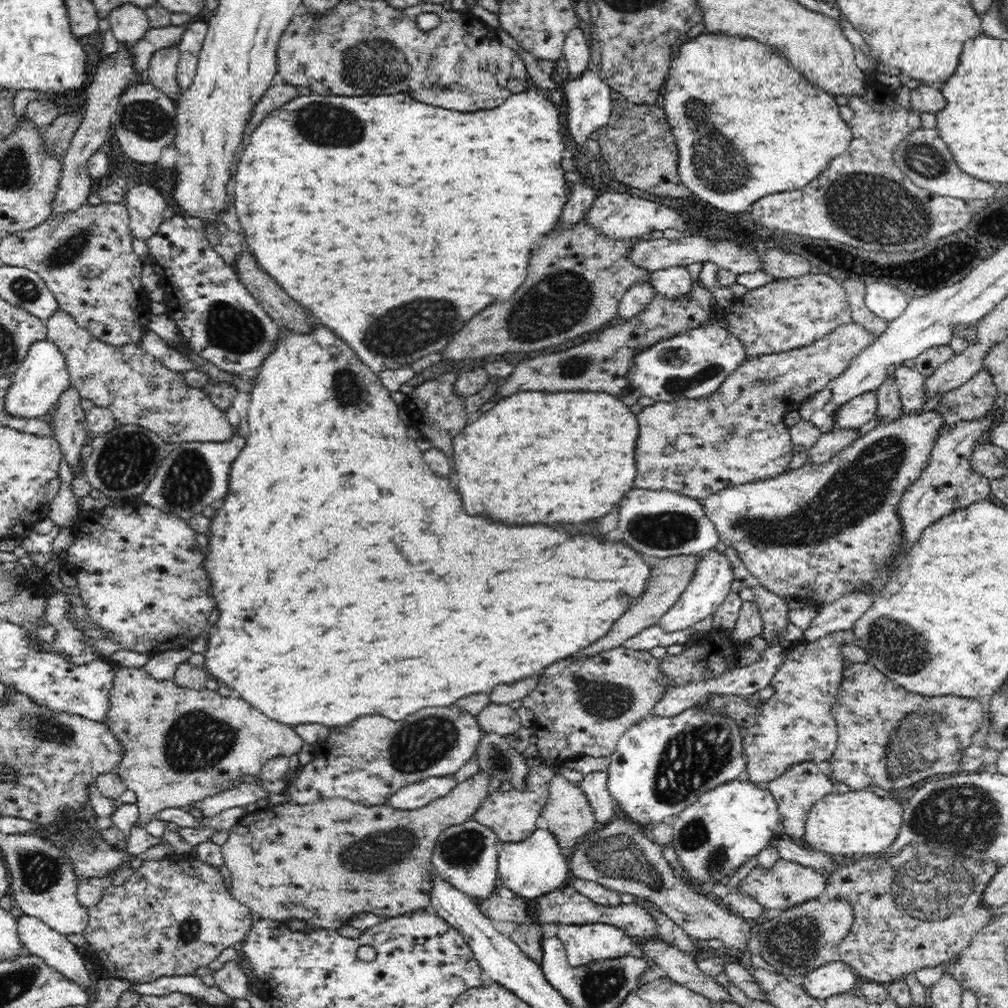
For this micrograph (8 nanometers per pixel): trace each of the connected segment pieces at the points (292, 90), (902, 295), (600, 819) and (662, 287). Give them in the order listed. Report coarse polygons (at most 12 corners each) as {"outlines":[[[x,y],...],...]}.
{"outlines":[[[288,83],[270,87],[257,102],[245,136],[250,136],[274,109],[303,90]],[[885,281],[867,284],[864,302],[886,322],[901,316],[906,293]],[[607,771],[585,774],[578,783],[599,827],[618,814]],[[686,267],[651,272],[662,296],[679,297],[693,281]]]}

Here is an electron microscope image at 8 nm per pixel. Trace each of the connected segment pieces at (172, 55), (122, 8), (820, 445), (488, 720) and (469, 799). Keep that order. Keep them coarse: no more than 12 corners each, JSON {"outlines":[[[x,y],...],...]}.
{"outlines":[[[179,45],[154,52],[146,82],[170,95],[183,92],[176,78]],[[129,2],[108,17],[120,46],[134,46],[151,27]],[[858,429],[822,434],[807,449],[808,463],[822,464],[849,447]],[[491,702],[476,718],[486,733],[507,736],[522,727],[509,705]],[[334,797],[247,812],[221,846],[260,919],[337,931],[429,908],[439,833],[419,809]]]}

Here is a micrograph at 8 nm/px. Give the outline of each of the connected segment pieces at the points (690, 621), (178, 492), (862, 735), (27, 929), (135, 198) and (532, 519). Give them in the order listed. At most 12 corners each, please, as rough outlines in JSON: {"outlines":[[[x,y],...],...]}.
{"outlines":[[[721,547],[702,553],[693,578],[660,617],[666,632],[694,626],[730,594]],[[246,439],[179,443],[141,501],[188,522],[226,496]],[[847,664],[831,778],[896,791],[959,773],[983,700]],[[35,916],[17,918],[18,941],[93,995],[80,949]],[[152,186],[125,194],[133,237],[158,232],[167,202]],[[517,392],[453,436],[462,508],[586,524],[632,490],[618,396]]]}

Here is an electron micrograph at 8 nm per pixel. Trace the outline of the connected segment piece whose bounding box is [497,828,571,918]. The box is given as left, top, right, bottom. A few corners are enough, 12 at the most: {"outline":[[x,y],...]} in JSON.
{"outline":[[548,829],[500,843],[497,869],[531,918],[568,885],[568,855]]}

